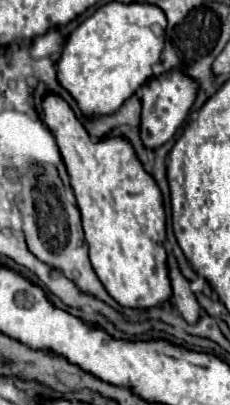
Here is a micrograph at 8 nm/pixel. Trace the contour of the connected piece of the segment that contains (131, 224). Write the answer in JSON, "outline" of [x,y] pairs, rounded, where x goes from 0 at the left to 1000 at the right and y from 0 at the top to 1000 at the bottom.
{"outline":[[[200,232],[183,242],[183,296],[235,331],[278,405],[304,430],[304,449],[339,494],[339,514],[357,528],[357,558],[374,578],[374,602],[391,617],[391,647],[452,701],[461,721],[530,756],[530,760],[609,760],[643,765],[670,756],[722,756],[739,746],[739,681],[730,681],[730,627],[713,617],[722,593],[722,538],[704,514],[704,479],[670,449],[670,440],[617,415],[600,400],[574,356],[530,341],[452,341],[443,351],[400,351],[348,296],[322,286],[313,267],[235,232]]]}

